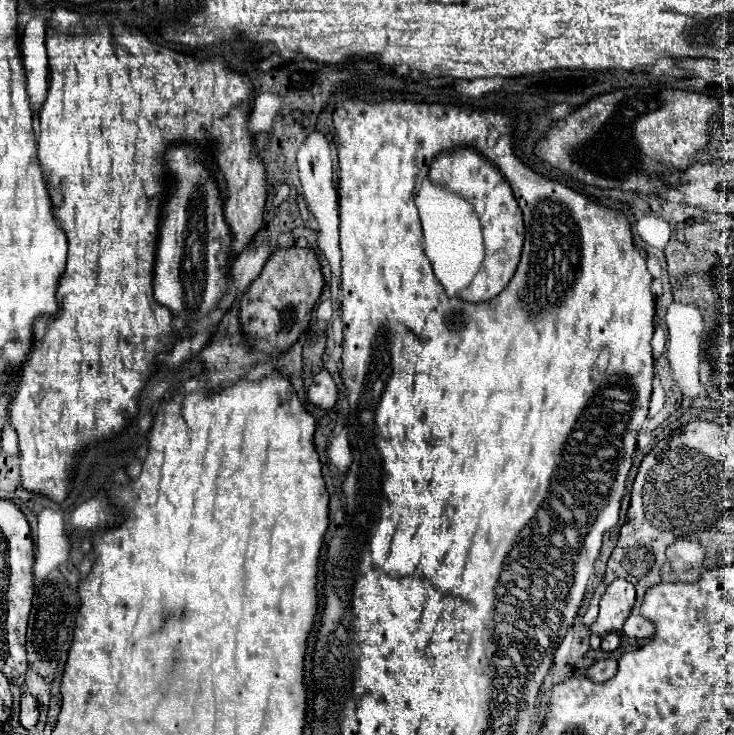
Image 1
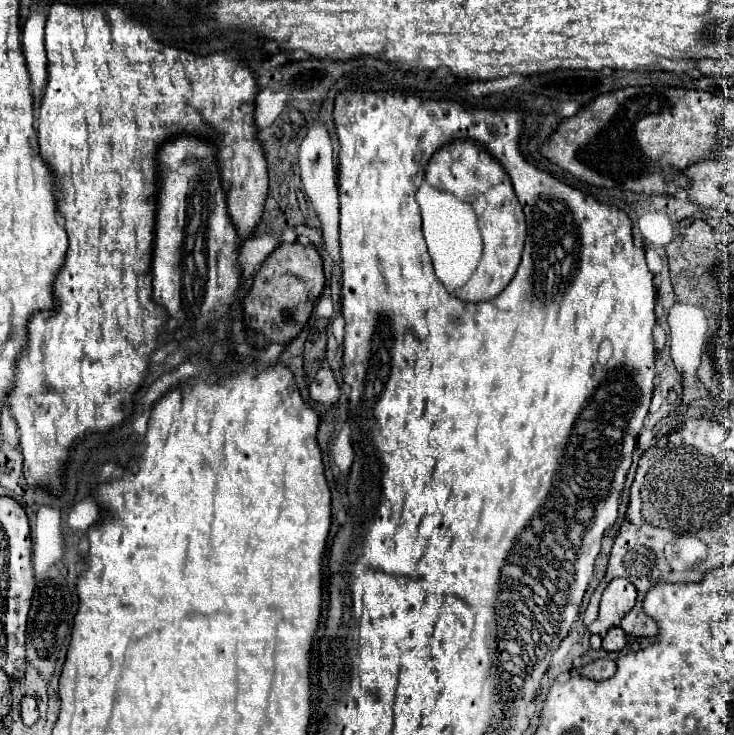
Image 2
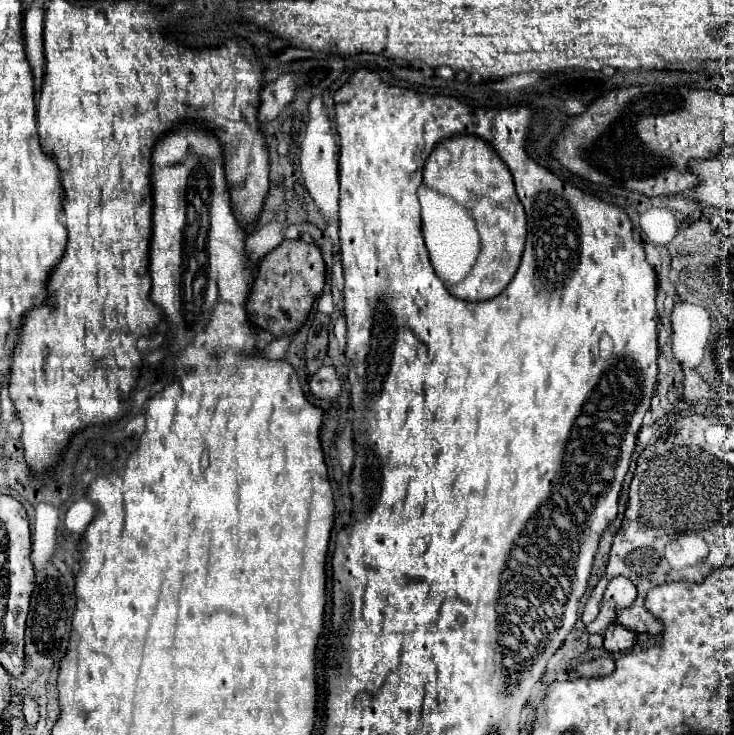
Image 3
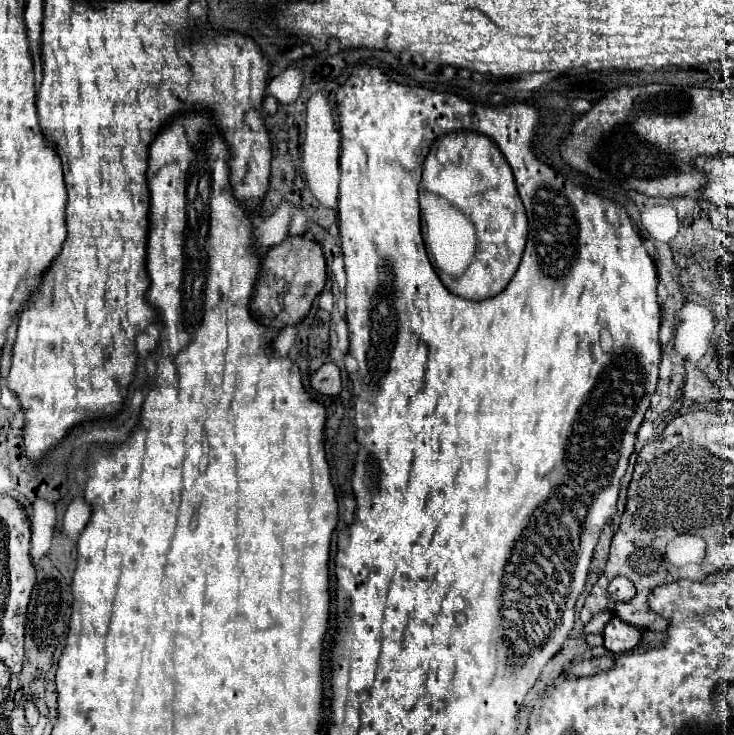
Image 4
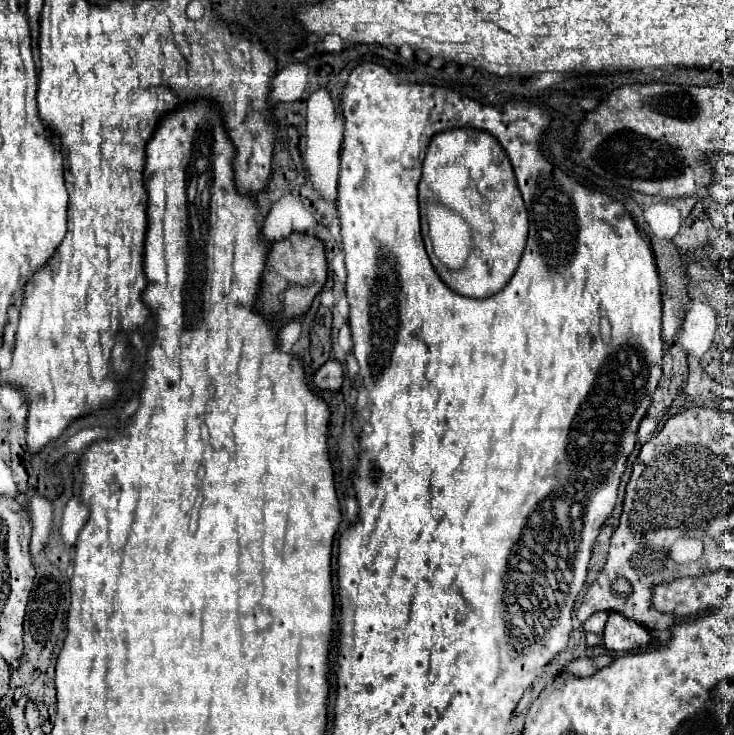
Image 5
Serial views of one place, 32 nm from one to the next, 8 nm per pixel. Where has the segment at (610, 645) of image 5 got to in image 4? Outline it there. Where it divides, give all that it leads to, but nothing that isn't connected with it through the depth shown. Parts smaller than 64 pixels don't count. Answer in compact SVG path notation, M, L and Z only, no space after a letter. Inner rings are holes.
M612 618L612 622L604 630L604 648L618 654L632 650L642 640L642 632L636 632L636 628L628 628L624 622Z

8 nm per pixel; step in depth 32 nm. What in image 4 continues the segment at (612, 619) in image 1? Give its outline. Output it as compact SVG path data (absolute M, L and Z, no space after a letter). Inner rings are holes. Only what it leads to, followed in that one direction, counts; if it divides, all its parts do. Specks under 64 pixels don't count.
M616 576L608 587L608 596L616 601L630 602L636 594L634 584L624 576ZM612 610L600 612L600 614L596 614L596 616L584 626L584 630L586 630L588 634L602 634L604 628L606 628L606 624L608 624L612 618L614 618L614 612L612 612Z

